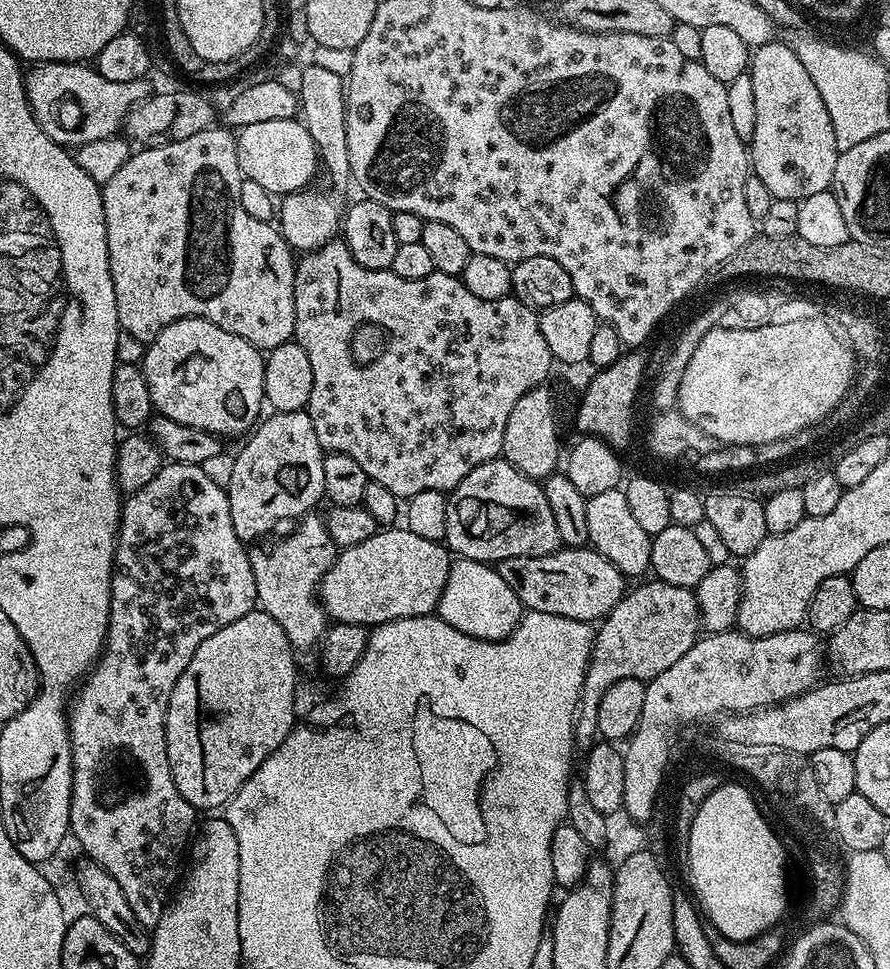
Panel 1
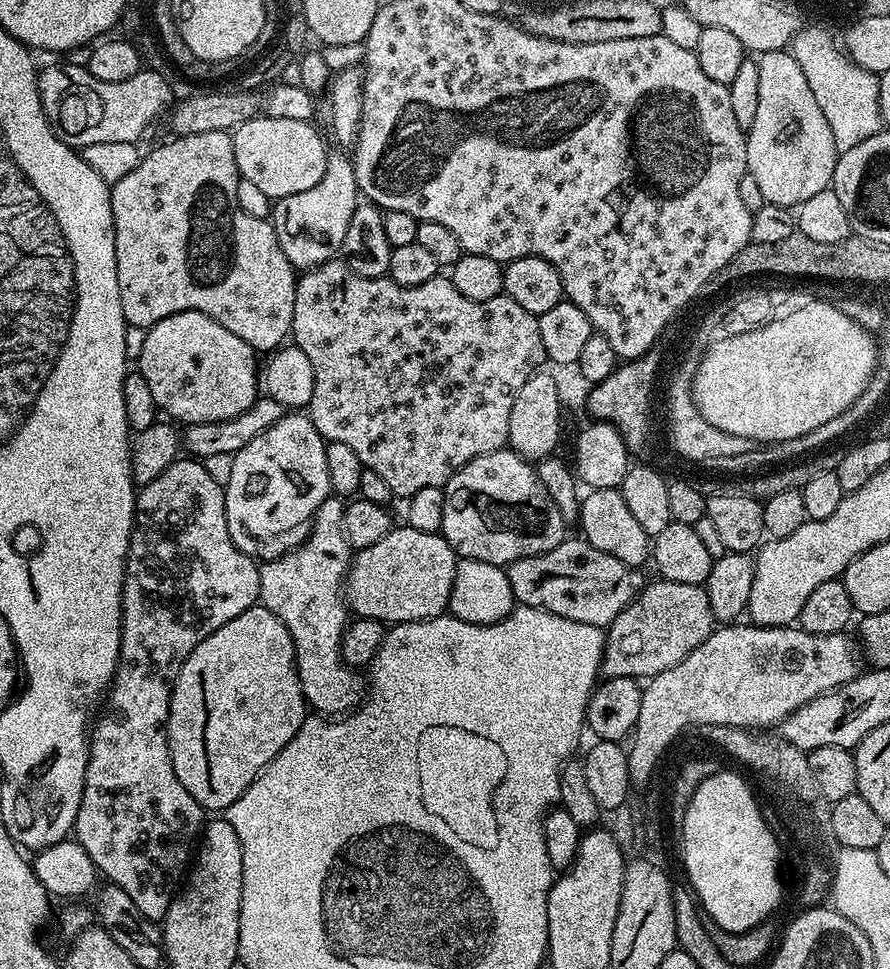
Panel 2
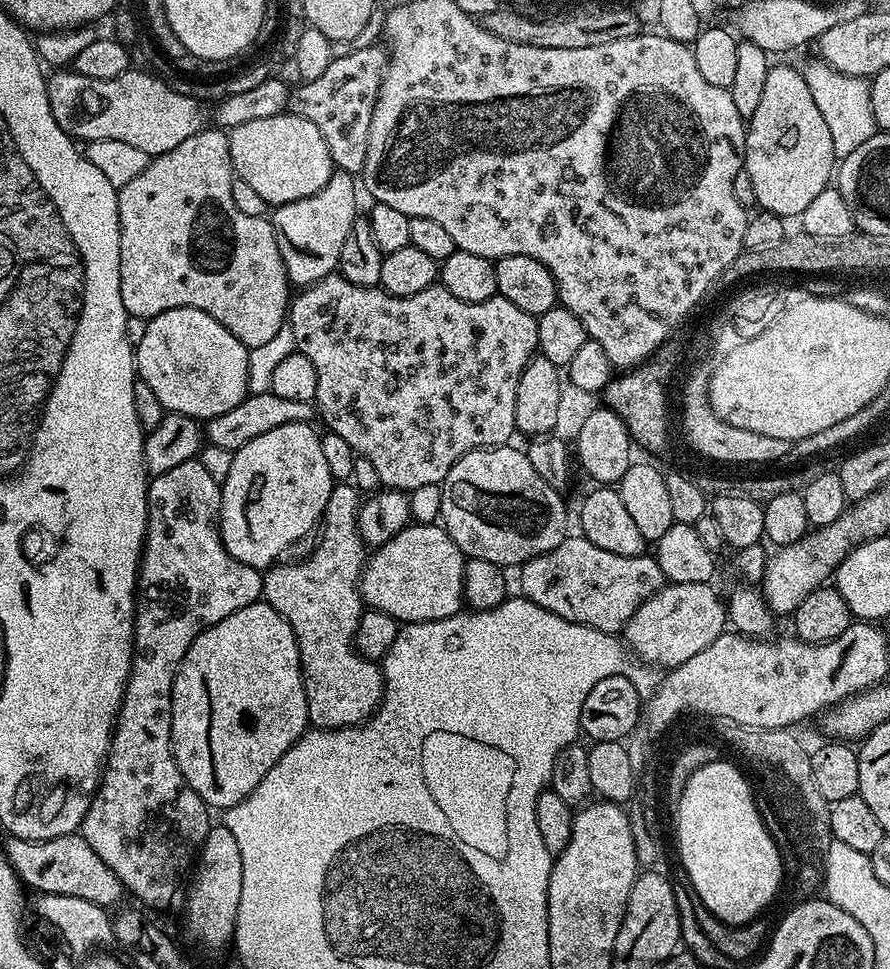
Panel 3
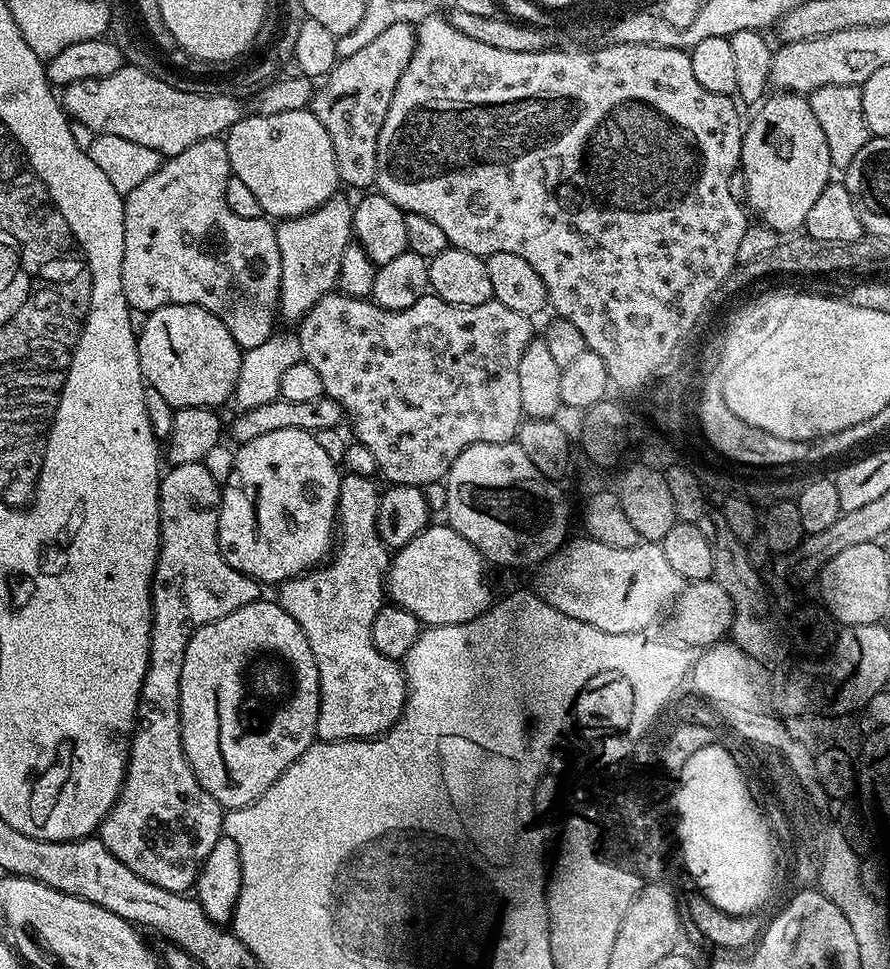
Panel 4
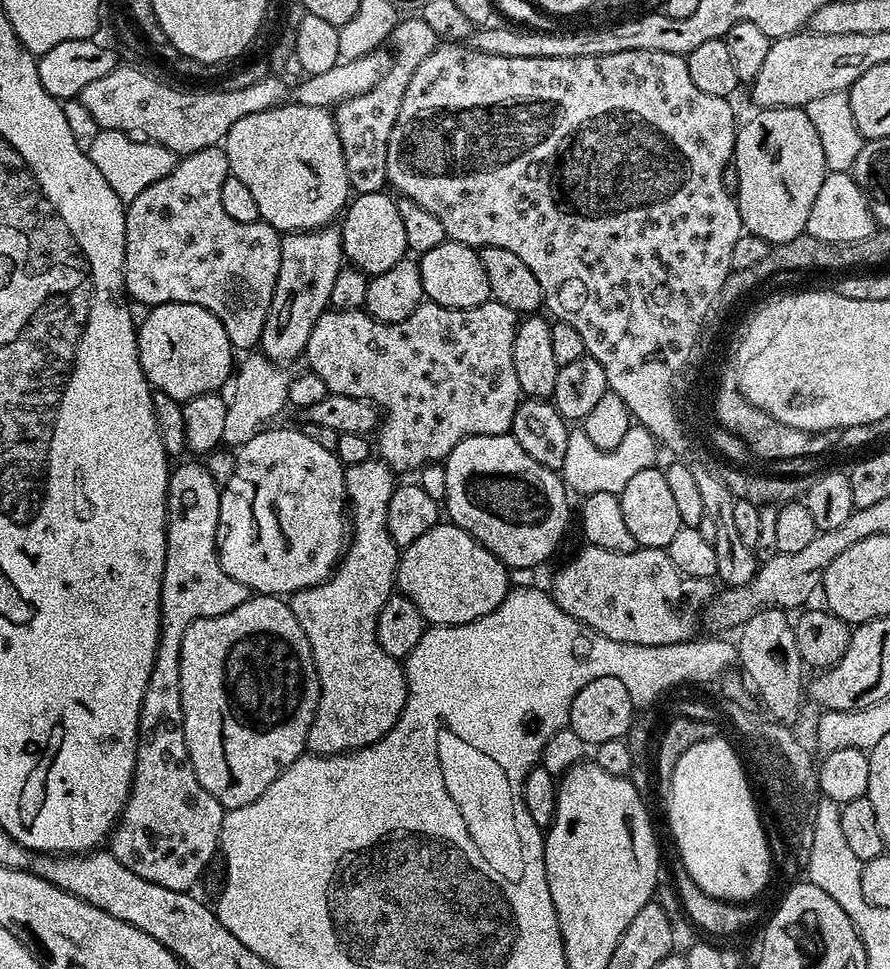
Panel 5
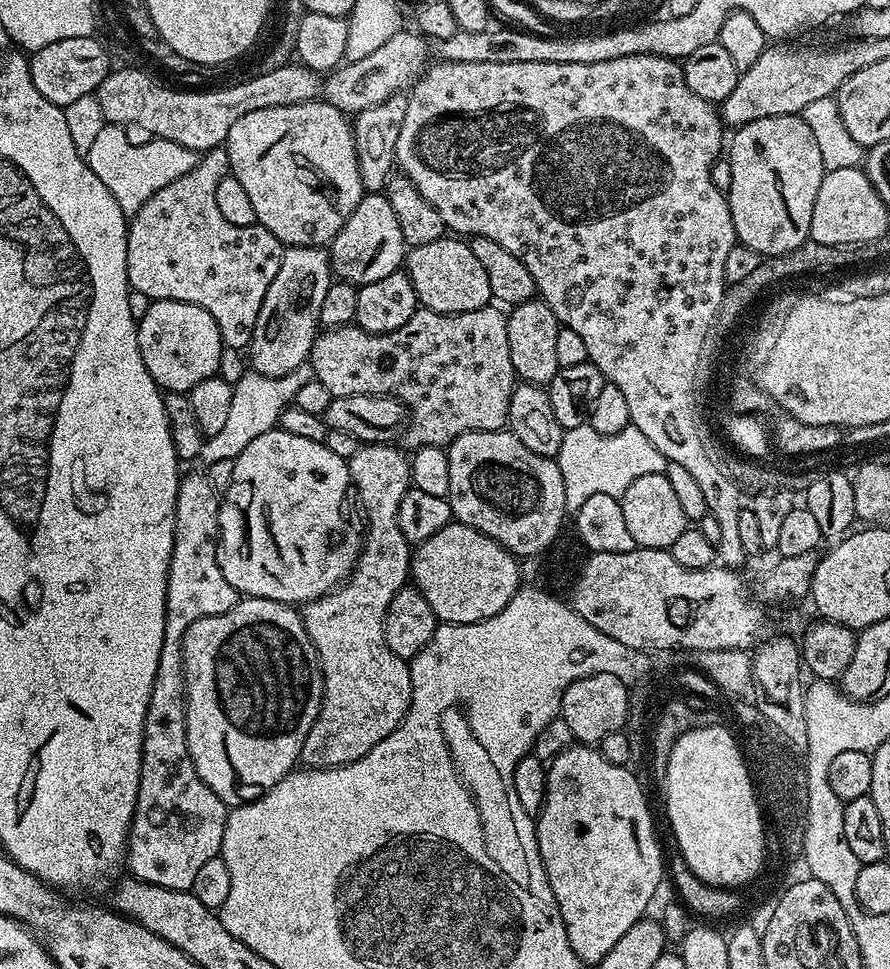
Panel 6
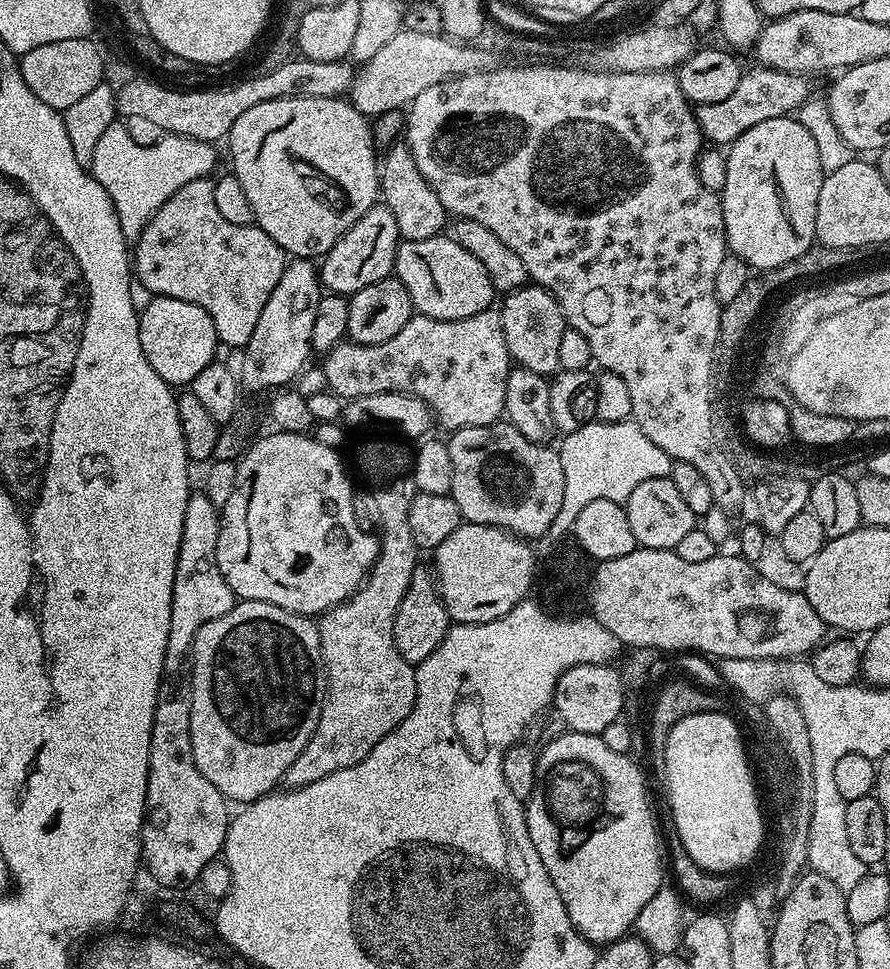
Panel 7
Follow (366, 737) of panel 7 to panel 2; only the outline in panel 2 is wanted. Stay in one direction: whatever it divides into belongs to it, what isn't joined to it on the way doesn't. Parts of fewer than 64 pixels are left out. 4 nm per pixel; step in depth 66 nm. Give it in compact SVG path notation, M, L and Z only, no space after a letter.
M328 495L312 517L308 537L296 552L284 552L259 565L259 603L286 626L294 642L296 669L307 707L328 718L351 713L366 696L365 681L356 677L357 669L348 667L340 653L340 642L350 623L344 582L354 555L344 533L344 506L341 497Z

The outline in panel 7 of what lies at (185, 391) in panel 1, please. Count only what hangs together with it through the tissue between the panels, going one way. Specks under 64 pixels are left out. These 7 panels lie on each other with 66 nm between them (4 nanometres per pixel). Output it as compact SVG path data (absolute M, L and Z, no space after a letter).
M157 296L146 306L144 312L139 313L139 318L142 354L146 354L146 362L150 362L150 366L154 366L158 378L162 378L168 384L173 386L191 385L192 380L198 378L198 374L202 374L202 370L206 370L206 366L210 366L217 359L218 341L214 322L210 318L210 314L206 310L202 310L202 306L194 306L194 302L182 302L178 298Z

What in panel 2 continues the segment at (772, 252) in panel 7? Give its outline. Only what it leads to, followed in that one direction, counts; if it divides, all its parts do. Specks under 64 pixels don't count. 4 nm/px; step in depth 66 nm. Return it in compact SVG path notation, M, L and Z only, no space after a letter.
M791 51L765 52L759 57L758 115L754 118L754 126L746 129L746 139L747 172L758 182L765 204L792 210L806 202L806 198L814 198L814 194L830 187L838 155L834 133L830 131L830 125L826 123L822 109L814 99L810 85L806 82L806 74L802 74L802 66L798 66Z

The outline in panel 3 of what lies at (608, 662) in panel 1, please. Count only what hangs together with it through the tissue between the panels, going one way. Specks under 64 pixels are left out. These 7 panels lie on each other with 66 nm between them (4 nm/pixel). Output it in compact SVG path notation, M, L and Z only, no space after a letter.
M665 583L638 608L622 629L623 643L632 644L631 655L657 669L671 670L686 662L686 658L694 658L698 650L706 650L706 646L726 630L726 604L712 587L711 583Z

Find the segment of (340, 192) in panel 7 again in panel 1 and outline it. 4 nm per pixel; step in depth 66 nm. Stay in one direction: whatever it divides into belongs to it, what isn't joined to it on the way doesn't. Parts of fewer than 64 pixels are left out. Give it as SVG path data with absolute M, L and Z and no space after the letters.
M299 119L254 122L235 133L238 166L244 179L259 182L273 194L296 194L307 189L318 168L316 143Z

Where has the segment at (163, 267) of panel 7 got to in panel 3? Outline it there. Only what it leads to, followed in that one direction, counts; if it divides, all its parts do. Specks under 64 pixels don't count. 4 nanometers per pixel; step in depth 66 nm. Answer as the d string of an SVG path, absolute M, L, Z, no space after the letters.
M208 126L190 138L186 138L186 142L174 146L174 150L166 150L166 154L151 157L146 170L142 170L138 178L126 182L126 186L122 186L117 191L120 215L120 289L122 290L122 306L126 306L129 316L137 316L149 321L166 310L197 308L210 314L214 322L222 322L222 326L226 326L226 330L230 330L230 334L234 334L234 338L238 338L238 342L242 342L248 349L265 345L284 325L290 311L290 292L288 296L290 285L282 262L282 254L278 250L276 235L272 229L272 221L264 216L242 214L242 210L234 206L233 179L228 132L216 126Z

